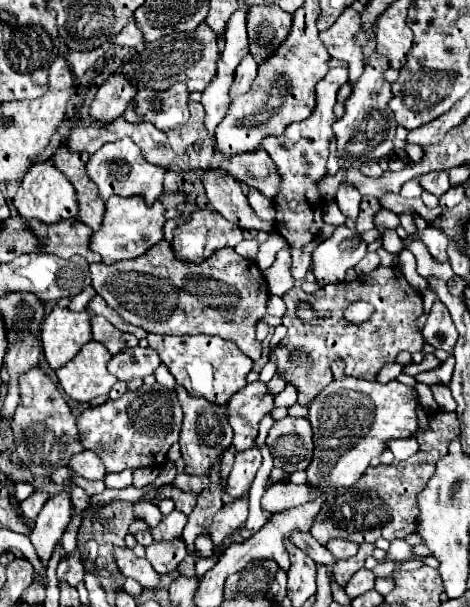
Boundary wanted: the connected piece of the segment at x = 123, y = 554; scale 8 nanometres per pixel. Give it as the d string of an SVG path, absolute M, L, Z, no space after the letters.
M116 548L114 562L124 576L138 580L142 584L142 588L156 588L160 582L160 576L154 572L152 564L146 558L134 556L134 552L130 548Z

